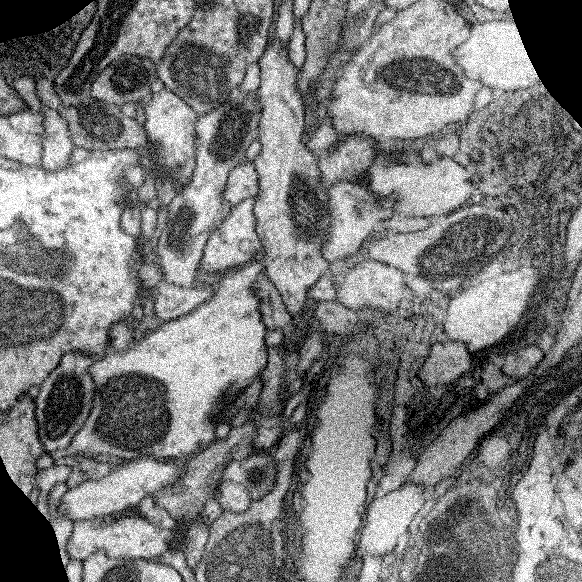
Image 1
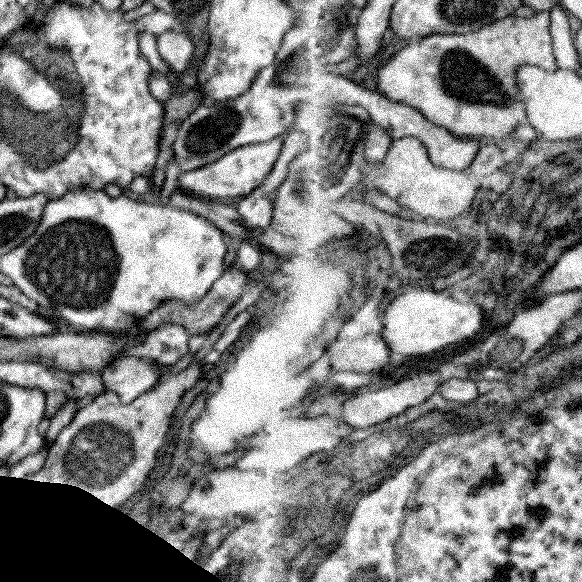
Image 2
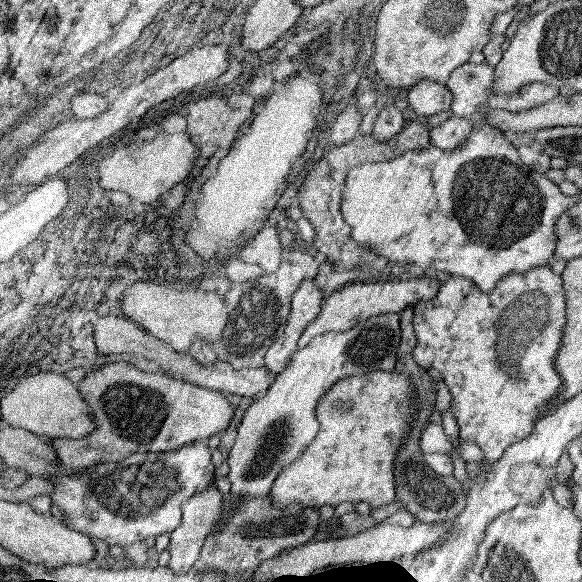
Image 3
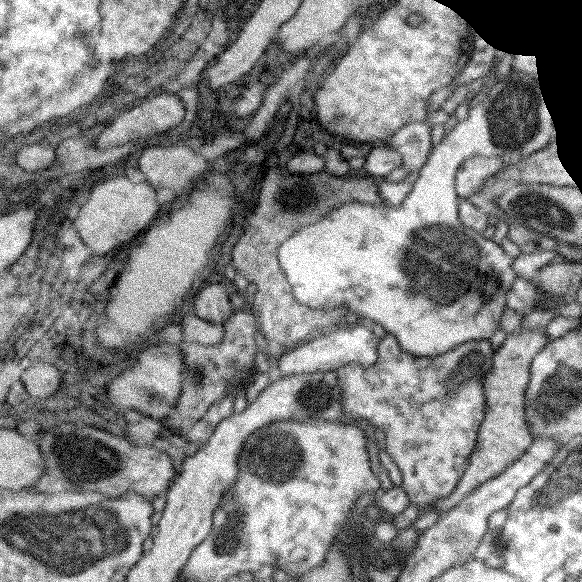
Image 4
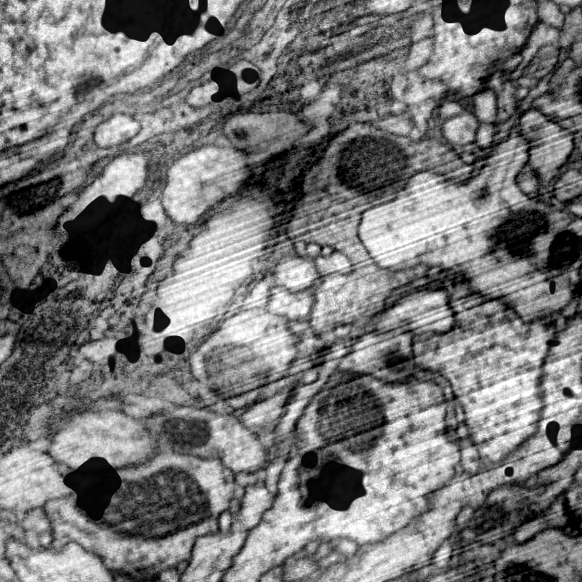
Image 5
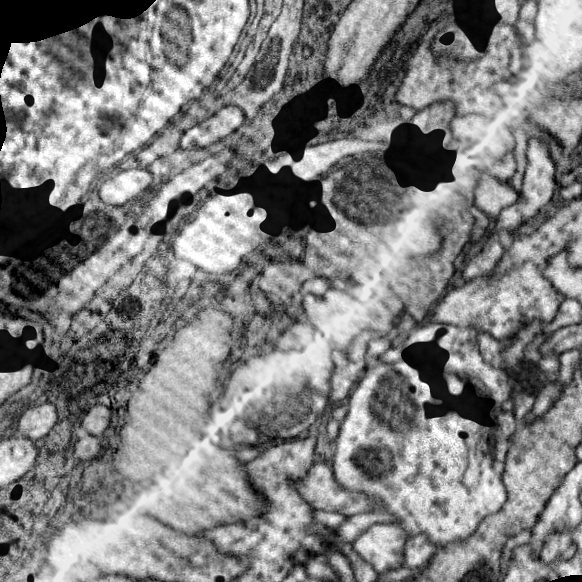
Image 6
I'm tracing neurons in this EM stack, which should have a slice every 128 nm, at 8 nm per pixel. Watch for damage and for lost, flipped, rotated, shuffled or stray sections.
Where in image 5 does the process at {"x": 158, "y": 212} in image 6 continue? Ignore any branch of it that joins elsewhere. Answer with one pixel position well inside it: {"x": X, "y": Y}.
{"x": 122, "y": 179}

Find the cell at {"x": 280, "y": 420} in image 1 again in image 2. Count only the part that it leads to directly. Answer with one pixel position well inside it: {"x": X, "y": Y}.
{"x": 170, "y": 342}

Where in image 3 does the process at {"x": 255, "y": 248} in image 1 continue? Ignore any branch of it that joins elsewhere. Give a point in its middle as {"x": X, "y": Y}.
{"x": 354, "y": 303}

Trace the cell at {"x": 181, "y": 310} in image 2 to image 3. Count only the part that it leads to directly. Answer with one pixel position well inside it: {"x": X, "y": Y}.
{"x": 319, "y": 197}

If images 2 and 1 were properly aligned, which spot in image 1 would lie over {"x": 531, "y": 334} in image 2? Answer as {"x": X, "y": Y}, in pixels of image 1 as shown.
{"x": 570, "y": 274}

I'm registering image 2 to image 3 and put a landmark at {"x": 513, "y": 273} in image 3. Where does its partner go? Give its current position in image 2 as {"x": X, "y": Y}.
{"x": 59, "y": 192}

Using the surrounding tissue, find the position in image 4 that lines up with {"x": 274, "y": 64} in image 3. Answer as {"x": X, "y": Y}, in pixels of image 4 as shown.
{"x": 220, "y": 119}

